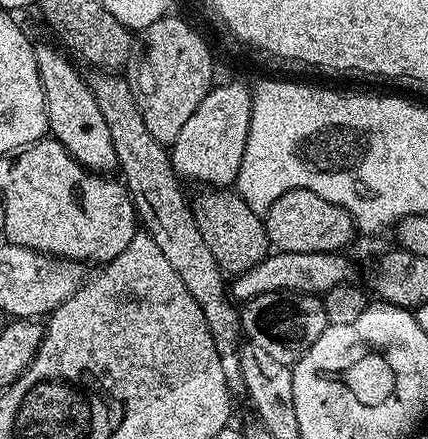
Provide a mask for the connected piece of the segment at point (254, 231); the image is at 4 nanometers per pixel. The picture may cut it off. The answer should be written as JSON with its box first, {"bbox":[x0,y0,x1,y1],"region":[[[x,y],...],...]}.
{"bbox":[192,189,271,277],"region":[[[202,189],[198,196],[193,196],[192,210],[194,220],[204,237],[212,257],[216,257],[218,268],[227,276],[233,277],[252,269],[265,259],[271,250],[266,236],[266,224],[259,212],[253,211],[234,189]]]}

